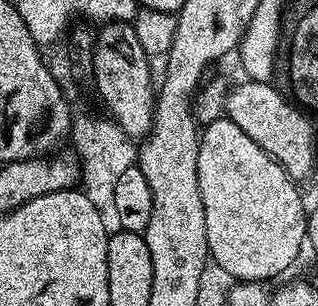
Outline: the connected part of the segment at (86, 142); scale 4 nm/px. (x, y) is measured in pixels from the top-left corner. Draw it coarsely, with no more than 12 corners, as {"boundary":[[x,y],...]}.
{"boundary":[[71,117],[83,193],[106,235],[122,230],[113,199],[137,145],[111,119]]}

